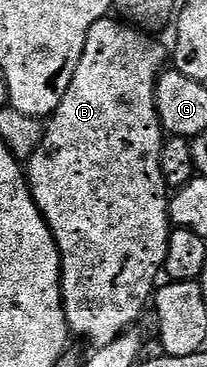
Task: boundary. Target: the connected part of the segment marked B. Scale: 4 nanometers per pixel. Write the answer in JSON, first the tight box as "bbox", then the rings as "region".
{"bbox":[26,16,170,348],"region":[[[112,16],[98,20],[86,36],[86,48],[82,48],[82,60],[78,60],[78,68],[74,68],[74,76],[70,80],[70,88],[66,88],[66,96],[62,96],[62,104],[58,104],[58,108],[47,119],[44,139],[34,152],[34,156],[26,162],[28,191],[32,193],[34,204],[42,212],[60,253],[60,298],[64,302],[68,329],[75,337],[77,334],[78,337],[93,342],[91,345],[96,348],[110,344],[125,330],[136,324],[135,321],[143,312],[144,305],[147,302],[149,305],[157,289],[156,277],[158,279],[161,277],[166,260],[166,244],[170,233],[168,217],[170,191],[162,180],[160,171],[160,153],[166,135],[156,111],[156,81],[159,80],[166,66],[166,46],[156,38],[159,37],[136,29],[133,25]]]}

